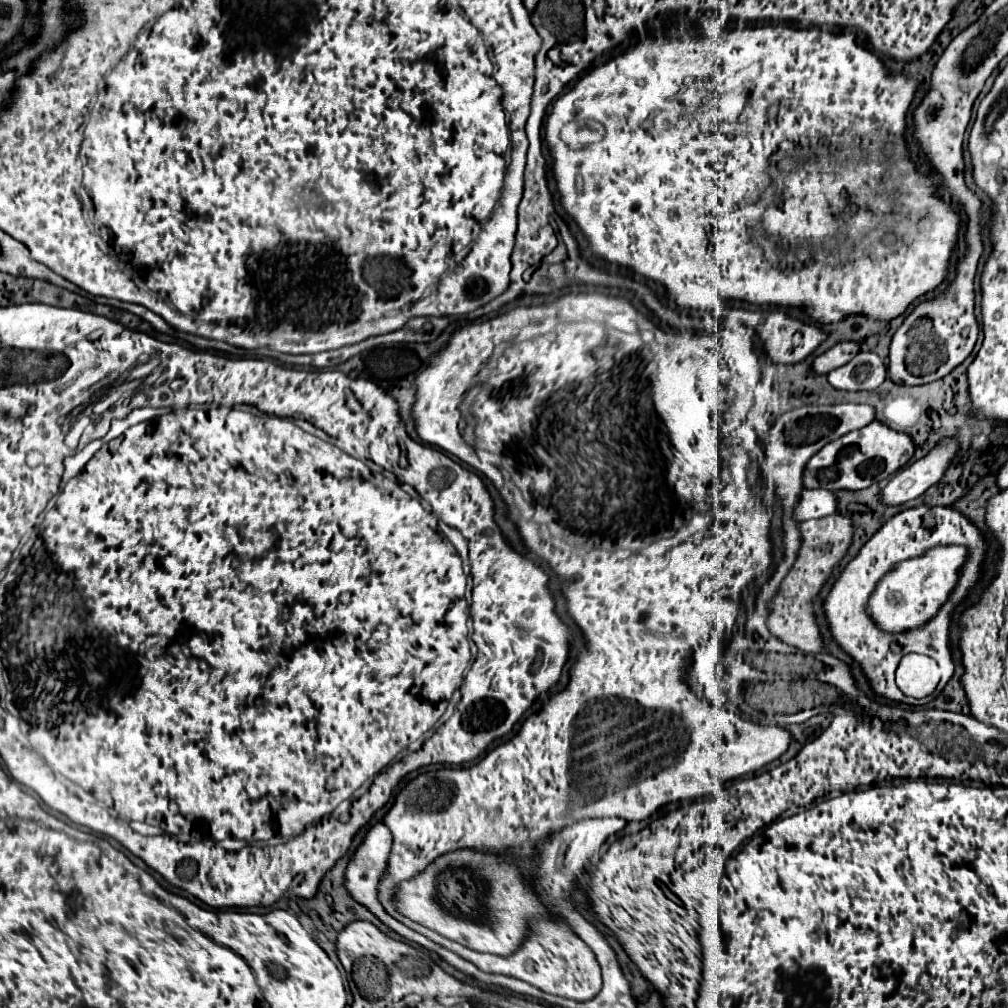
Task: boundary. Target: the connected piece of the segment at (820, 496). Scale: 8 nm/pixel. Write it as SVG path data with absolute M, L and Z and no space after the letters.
M823 488L803 492L799 502L801 504L797 504L797 508L795 508L795 518L799 522L809 520L809 518L829 516L829 514L837 512L837 508L839 508L839 502L837 502L835 492L827 492Z

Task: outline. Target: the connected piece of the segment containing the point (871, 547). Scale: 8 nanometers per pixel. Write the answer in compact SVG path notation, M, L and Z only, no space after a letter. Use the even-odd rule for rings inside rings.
M919 506L919 508L903 510L903 512L895 514L889 522L885 522L883 528L881 528L877 534L873 534L873 538L861 548L861 552L845 566L843 574L837 578L837 582L833 584L833 590L829 592L829 596L827 596L827 600L825 600L825 614L827 614L829 626L831 626L833 638L837 640L837 644L839 644L845 652L849 652L857 662L861 662L861 666L863 666L865 674L869 676L871 686L873 686L873 690L875 690L877 694L887 696L887 698L897 700L897 702L905 702L905 704L915 704L915 706L917 706L917 704L927 704L929 700L933 700L933 698L943 690L943 686L947 684L947 680L953 676L953 670L955 670L953 660L951 660L951 652L949 652L949 616L951 616L953 608L967 596L969 588L977 582L977 578L979 578L979 566L981 566L983 554L985 554L985 542L983 542L983 538L981 538L981 532L979 532L971 522L967 522L957 510L953 510L953 508L939 508L939 506L937 506L937 508ZM937 546L965 546L965 548L969 550L967 562L965 562L965 566L959 570L957 586L953 588L953 592L951 592L951 596L949 596L949 600L947 600L949 604L945 604L943 610L939 610L927 624L923 624L923 628L917 628L915 632L881 632L881 628L879 628L877 624L871 624L871 616L867 616L867 600L871 598L871 592L875 592L875 584L889 572L891 566L895 566L895 564L899 564L899 562L903 562L903 560L921 556L923 552L927 552L927 550L931 550L931 548L937 548ZM911 652L919 652L919 654L931 656L931 658L941 666L943 676L941 676L941 682L939 682L939 686L937 686L937 694L931 694L931 696L921 698L921 700L915 700L915 698L903 696L901 690L897 688L897 684L895 684L895 670L897 670L897 666L899 666L899 662L901 662L901 660L899 660L899 654L905 654L905 656L907 656L907 654L911 654Z

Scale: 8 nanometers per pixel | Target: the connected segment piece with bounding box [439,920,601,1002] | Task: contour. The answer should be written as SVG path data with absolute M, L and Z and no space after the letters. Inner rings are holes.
M539 920L533 924L533 936L523 942L519 952L515 952L509 958L491 956L491 954L479 954L473 952L457 942L451 942L441 936L439 946L455 952L457 956L465 958L467 962L475 964L479 970L487 974L503 974L509 978L523 980L547 994L563 996L569 1000L587 1002L595 998L601 990L601 970L595 960L595 954L563 924L563 922L551 922L551 920Z

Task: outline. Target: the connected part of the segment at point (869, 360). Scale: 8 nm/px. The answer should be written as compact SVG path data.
M859 352L851 362L829 374L829 384L837 390L875 390L887 378L887 368L875 352Z

